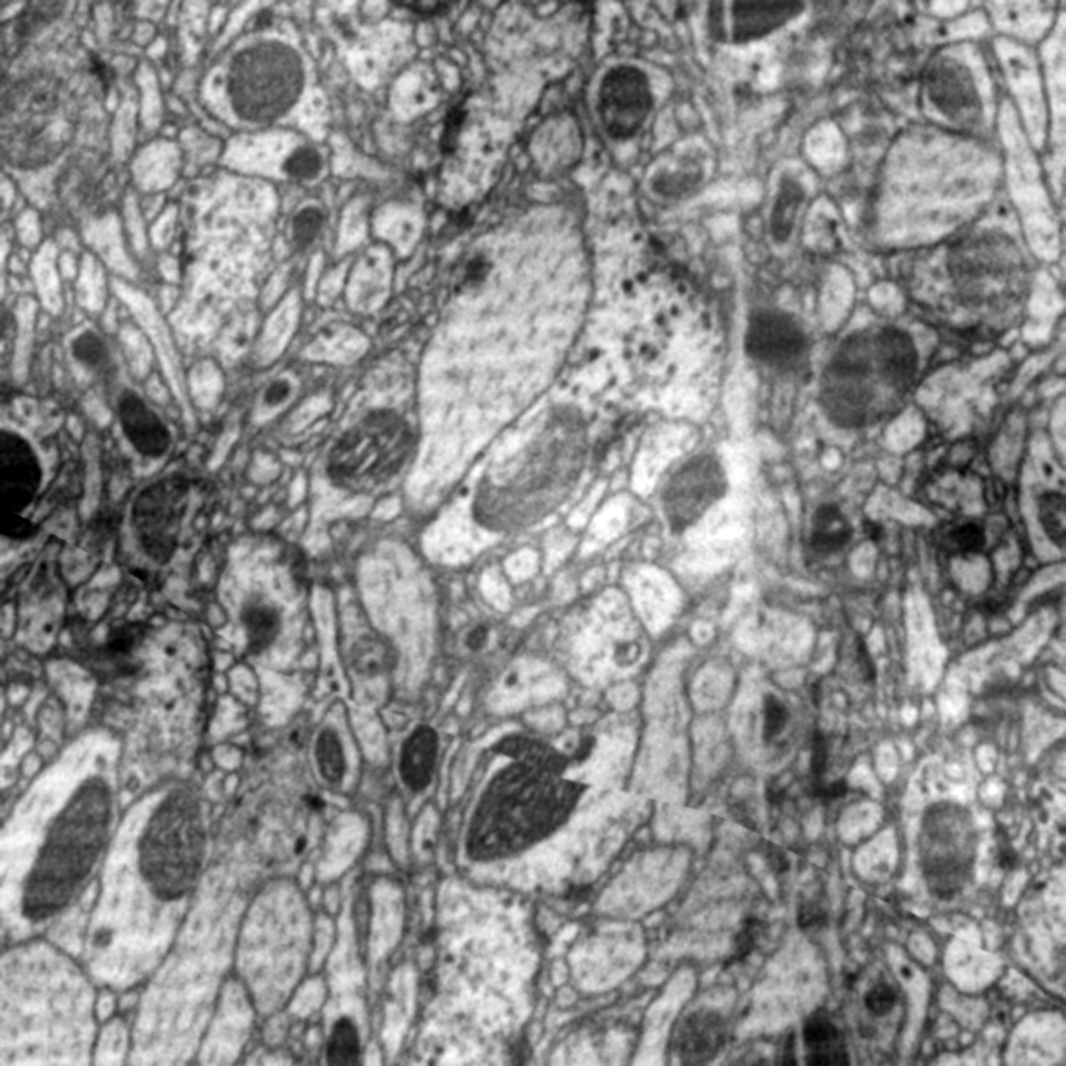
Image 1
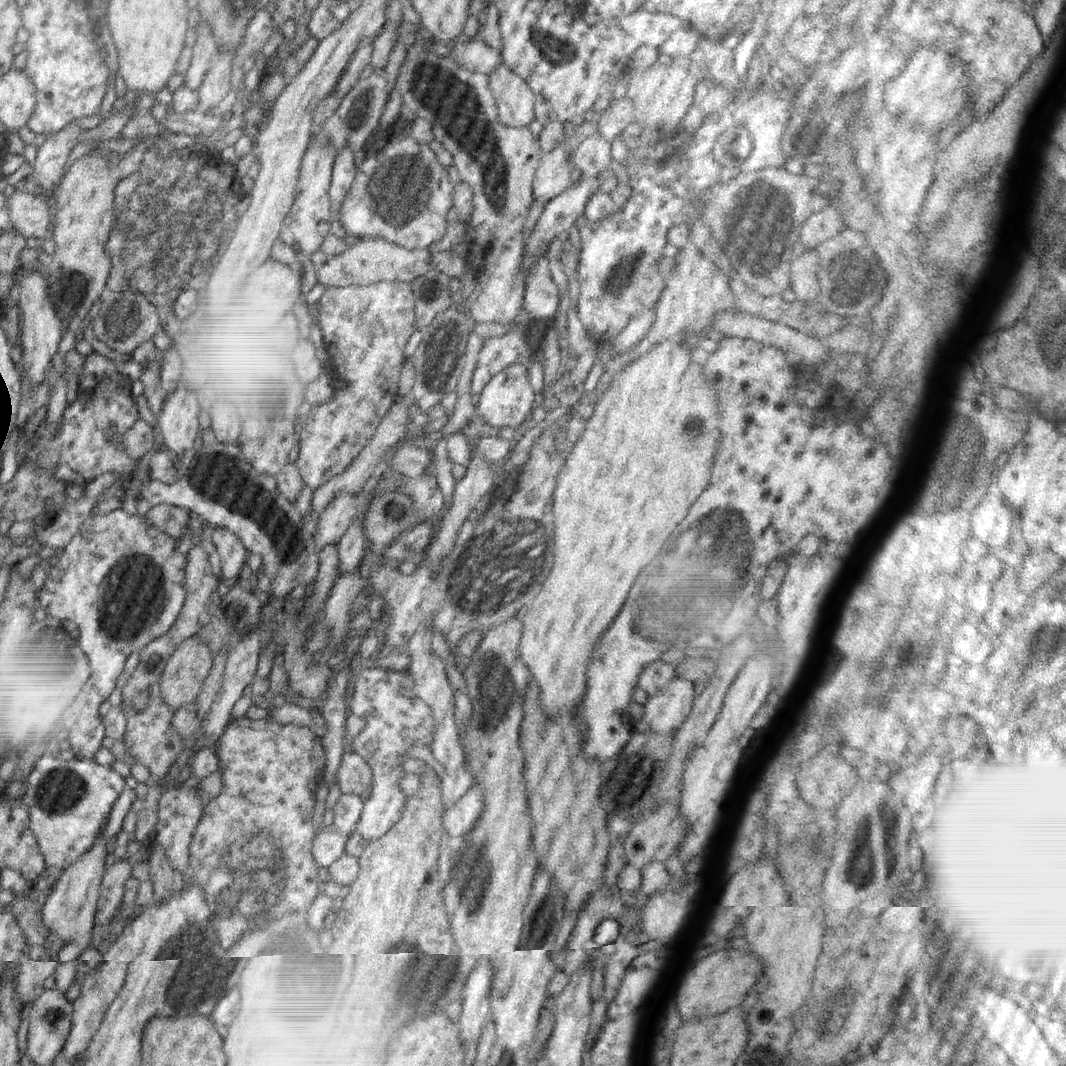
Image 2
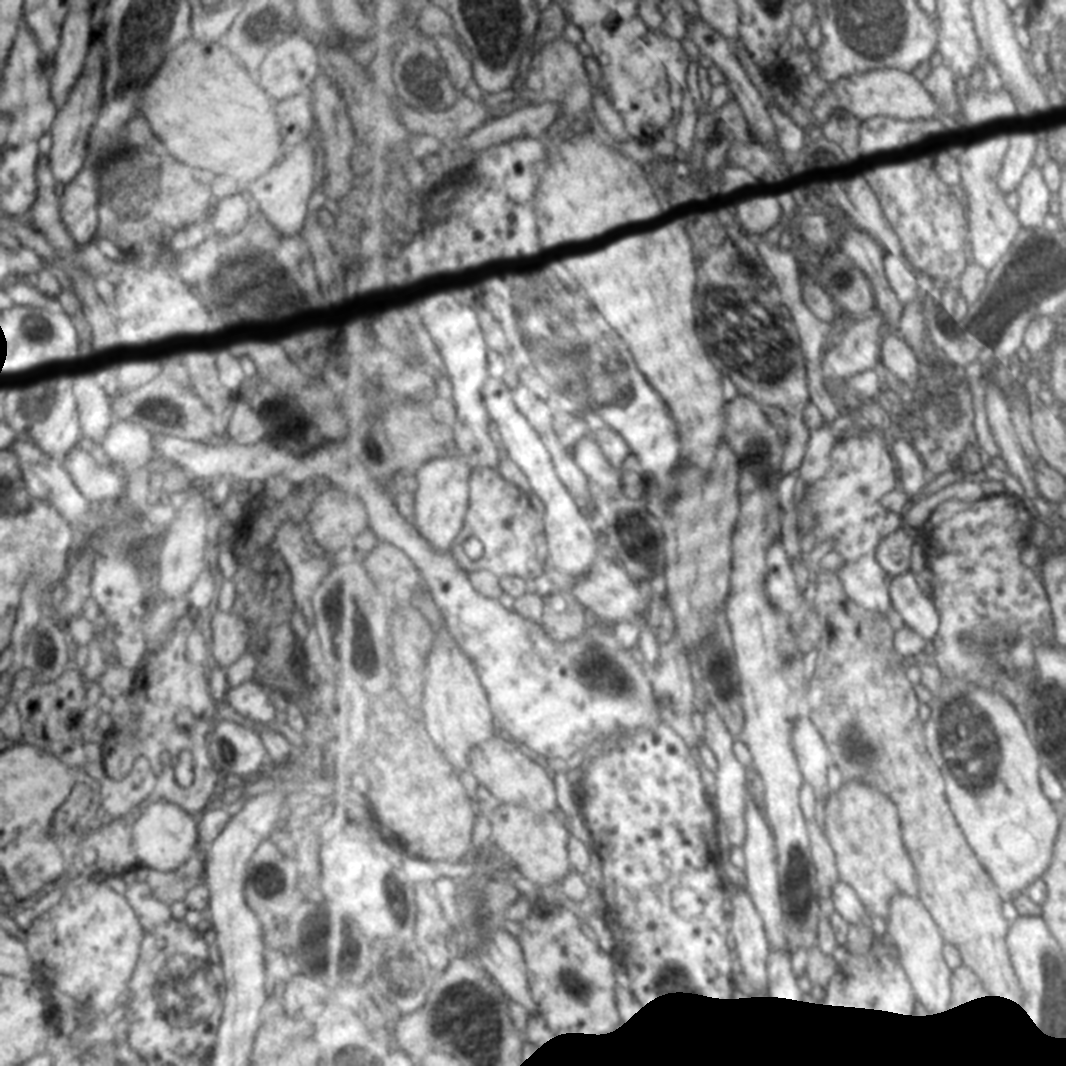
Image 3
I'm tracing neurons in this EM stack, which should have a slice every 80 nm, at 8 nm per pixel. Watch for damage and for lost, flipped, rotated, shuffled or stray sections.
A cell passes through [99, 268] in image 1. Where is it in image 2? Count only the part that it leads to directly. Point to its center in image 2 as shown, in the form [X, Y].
[226, 424]

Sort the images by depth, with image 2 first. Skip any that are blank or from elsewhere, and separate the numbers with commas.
2, 3, 1

